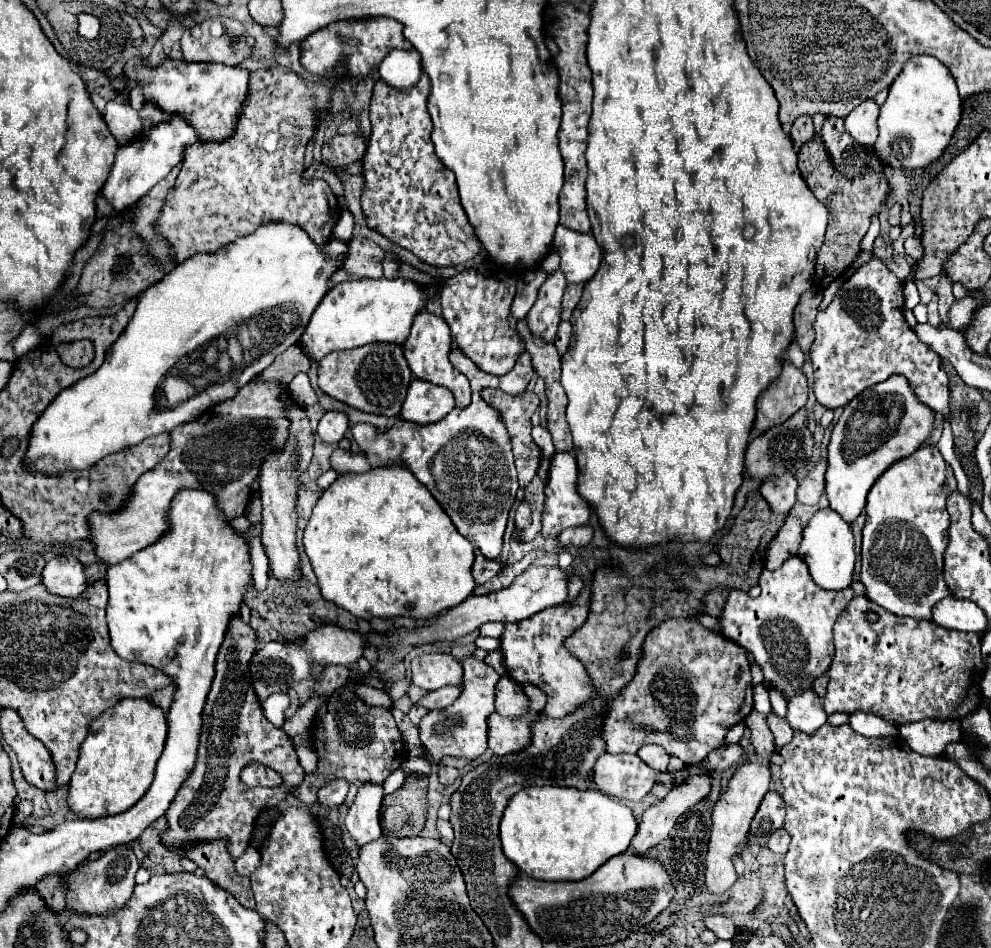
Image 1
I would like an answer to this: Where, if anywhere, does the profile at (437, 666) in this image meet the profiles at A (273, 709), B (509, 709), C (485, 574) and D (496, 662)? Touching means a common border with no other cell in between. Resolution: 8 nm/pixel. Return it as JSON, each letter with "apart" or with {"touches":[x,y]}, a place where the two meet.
{"A":"apart","B":"apart","C":"apart","D":"apart"}

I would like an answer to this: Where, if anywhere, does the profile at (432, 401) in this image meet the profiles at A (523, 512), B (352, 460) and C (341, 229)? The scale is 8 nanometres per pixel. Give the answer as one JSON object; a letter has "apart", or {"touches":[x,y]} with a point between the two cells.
{"A":"apart","B":"apart","C":"apart"}

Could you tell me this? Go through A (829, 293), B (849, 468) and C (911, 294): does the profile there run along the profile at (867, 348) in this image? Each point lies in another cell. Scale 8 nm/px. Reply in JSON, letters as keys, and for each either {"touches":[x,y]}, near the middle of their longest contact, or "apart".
{"A":{"touches":[832,298]},"B":{"touches":[887,379]},"C":{"touches":[903,295]}}

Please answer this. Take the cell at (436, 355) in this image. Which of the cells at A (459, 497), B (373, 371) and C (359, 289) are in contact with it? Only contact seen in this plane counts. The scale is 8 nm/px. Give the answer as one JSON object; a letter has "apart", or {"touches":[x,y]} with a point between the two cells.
{"A":{"touches":[464,375]},"B":{"touches":[406,361]},"C":{"touches":[410,326]}}

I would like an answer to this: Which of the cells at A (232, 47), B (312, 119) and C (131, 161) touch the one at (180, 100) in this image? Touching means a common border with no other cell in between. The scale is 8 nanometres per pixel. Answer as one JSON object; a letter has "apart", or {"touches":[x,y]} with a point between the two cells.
{"A":{"touches":[211,62]},"B":{"touches":[237,121]},"C":{"touches":[188,123]}}

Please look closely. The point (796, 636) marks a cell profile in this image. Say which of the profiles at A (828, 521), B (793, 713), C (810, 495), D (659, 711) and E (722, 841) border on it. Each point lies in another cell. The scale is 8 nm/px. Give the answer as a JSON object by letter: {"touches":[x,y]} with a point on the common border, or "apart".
{"A":{"touches":[814,580]},"B":{"touches":[798,693]},"C":"apart","D":{"touches":[735,642]},"E":{"touches":[760,712]}}

